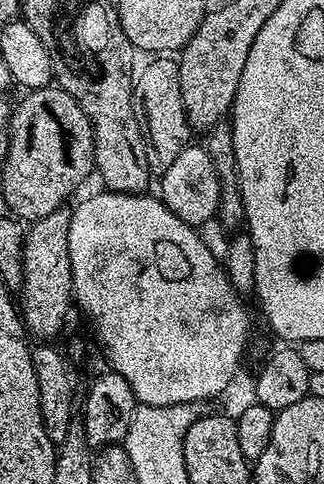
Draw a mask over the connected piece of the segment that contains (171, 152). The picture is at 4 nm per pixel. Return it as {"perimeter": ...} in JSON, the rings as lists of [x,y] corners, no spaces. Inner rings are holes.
{"perimeter":[[[159,55],[151,61],[143,70],[138,70],[134,78],[134,89],[132,99],[135,102],[136,117],[140,123],[140,131],[143,133],[144,147],[147,151],[147,163],[151,171],[162,171],[181,155],[181,151],[187,148],[192,140],[193,130],[187,121],[185,105],[182,103],[181,84],[178,82],[178,60],[172,59],[167,55]]]}

